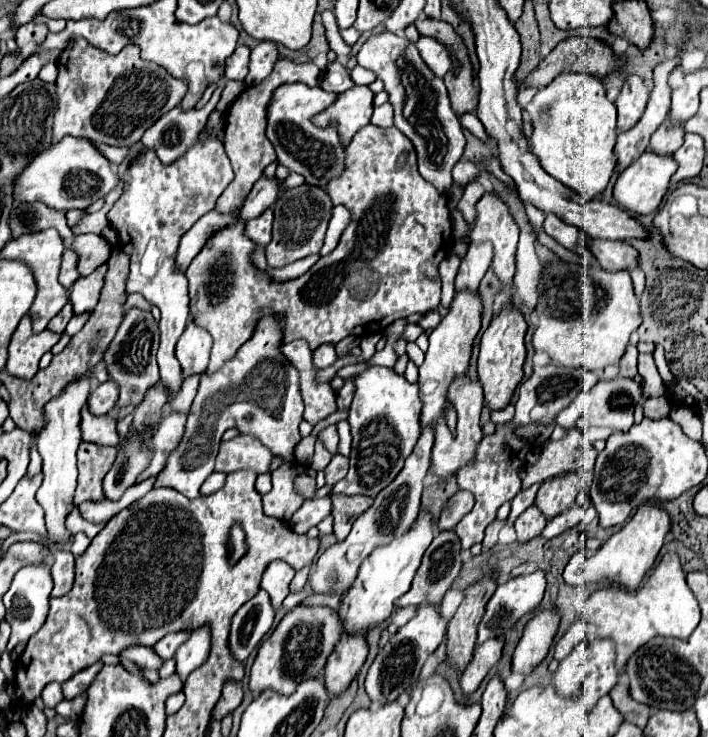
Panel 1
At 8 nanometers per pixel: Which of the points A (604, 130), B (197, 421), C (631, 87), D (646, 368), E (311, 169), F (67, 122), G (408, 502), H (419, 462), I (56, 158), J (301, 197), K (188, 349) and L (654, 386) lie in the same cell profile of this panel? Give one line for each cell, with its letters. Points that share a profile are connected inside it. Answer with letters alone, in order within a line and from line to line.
A
B
C
D L
E
F
G H
I
J
K

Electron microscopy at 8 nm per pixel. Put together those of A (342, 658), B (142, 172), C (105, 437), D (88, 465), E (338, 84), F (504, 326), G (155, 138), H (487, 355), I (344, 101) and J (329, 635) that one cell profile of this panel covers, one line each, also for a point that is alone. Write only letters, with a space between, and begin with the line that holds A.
A
B
C
D
E
F H
G
I
J

